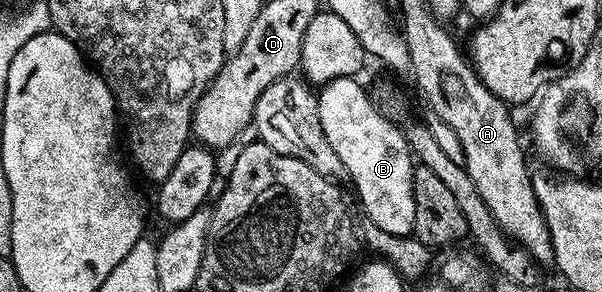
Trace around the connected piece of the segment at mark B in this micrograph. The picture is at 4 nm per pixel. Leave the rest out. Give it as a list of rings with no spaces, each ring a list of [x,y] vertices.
[[[341,77],[321,86],[317,94],[320,127],[340,155],[346,177],[358,192],[358,201],[367,213],[369,224],[388,231],[388,235],[409,237],[416,223],[416,199],[412,175],[416,162],[406,142],[406,134],[375,107],[371,94],[362,90],[361,80]]]

